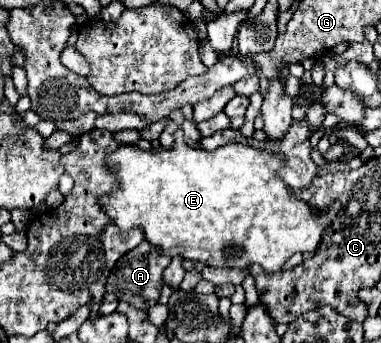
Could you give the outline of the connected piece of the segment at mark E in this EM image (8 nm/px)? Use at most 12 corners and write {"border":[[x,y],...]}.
{"border":[[247,144],[119,146],[99,206],[159,254],[277,272],[317,214]]}

